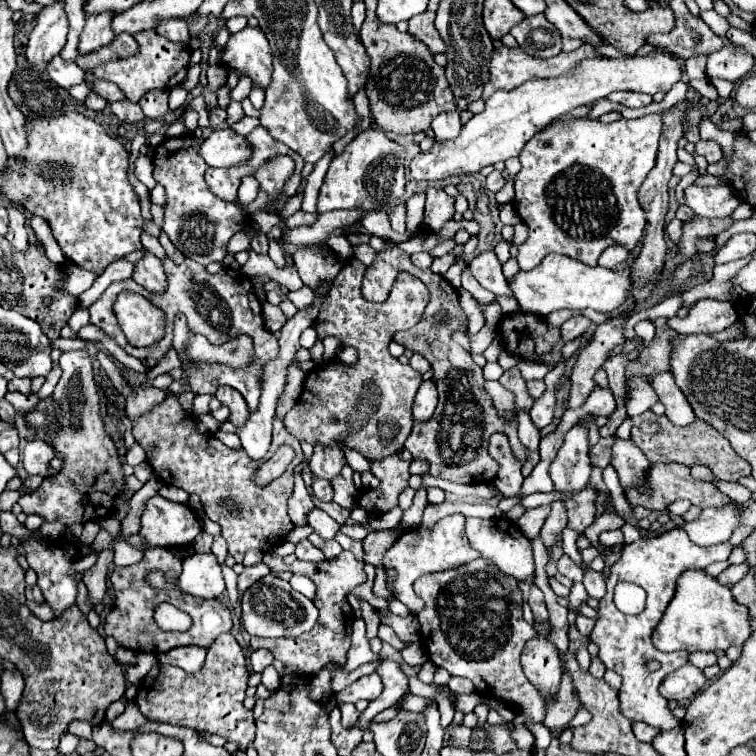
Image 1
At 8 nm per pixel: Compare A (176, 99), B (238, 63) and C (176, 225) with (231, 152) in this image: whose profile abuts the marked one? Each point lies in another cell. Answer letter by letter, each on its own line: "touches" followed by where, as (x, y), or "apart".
A: apart
B: apart
C: touches (200, 155)

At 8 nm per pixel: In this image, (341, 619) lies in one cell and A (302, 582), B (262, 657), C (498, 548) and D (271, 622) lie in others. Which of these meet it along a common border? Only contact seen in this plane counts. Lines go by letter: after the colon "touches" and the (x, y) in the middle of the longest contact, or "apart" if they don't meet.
A: touches (311, 581)
B: touches (266, 649)
C: apart
D: touches (296, 635)

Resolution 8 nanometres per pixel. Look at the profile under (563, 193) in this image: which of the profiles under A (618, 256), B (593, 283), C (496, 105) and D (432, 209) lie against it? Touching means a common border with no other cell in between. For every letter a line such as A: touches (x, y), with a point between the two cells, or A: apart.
A: touches (604, 249)
B: touches (563, 255)
C: touches (533, 136)
D: apart

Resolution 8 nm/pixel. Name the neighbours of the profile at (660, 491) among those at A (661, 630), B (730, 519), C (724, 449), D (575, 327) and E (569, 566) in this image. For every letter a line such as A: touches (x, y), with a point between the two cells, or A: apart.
A: apart
B: touches (716, 507)
C: touches (671, 462)
D: apart
E: apart

